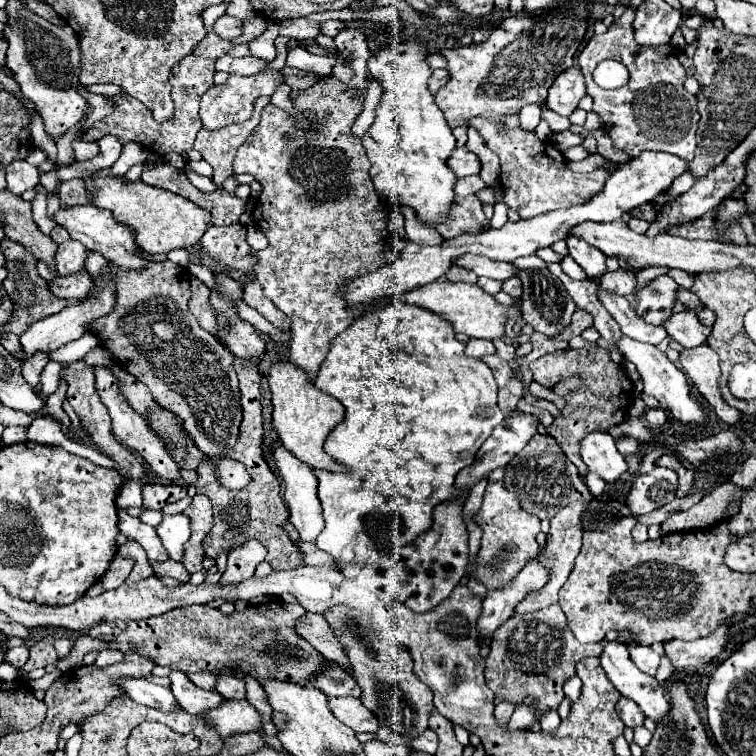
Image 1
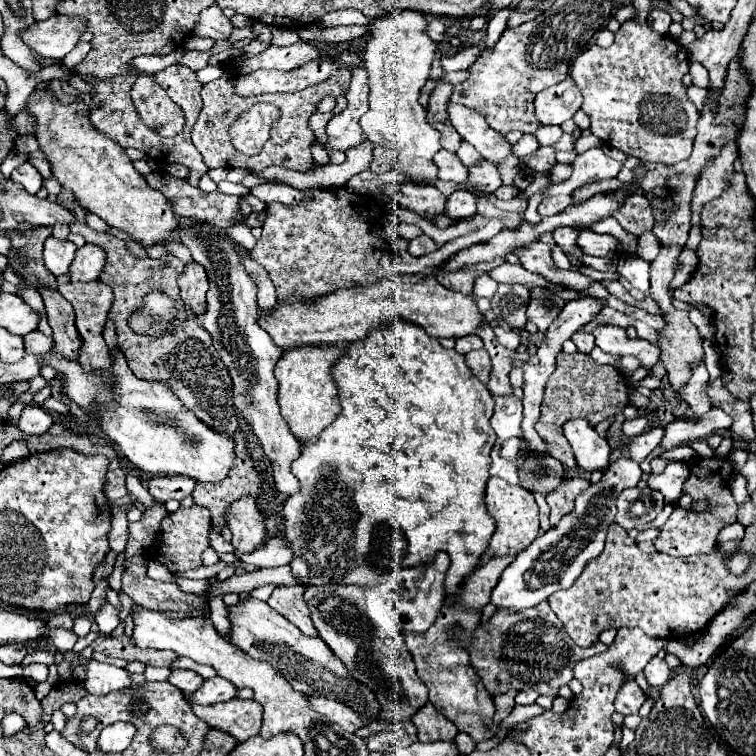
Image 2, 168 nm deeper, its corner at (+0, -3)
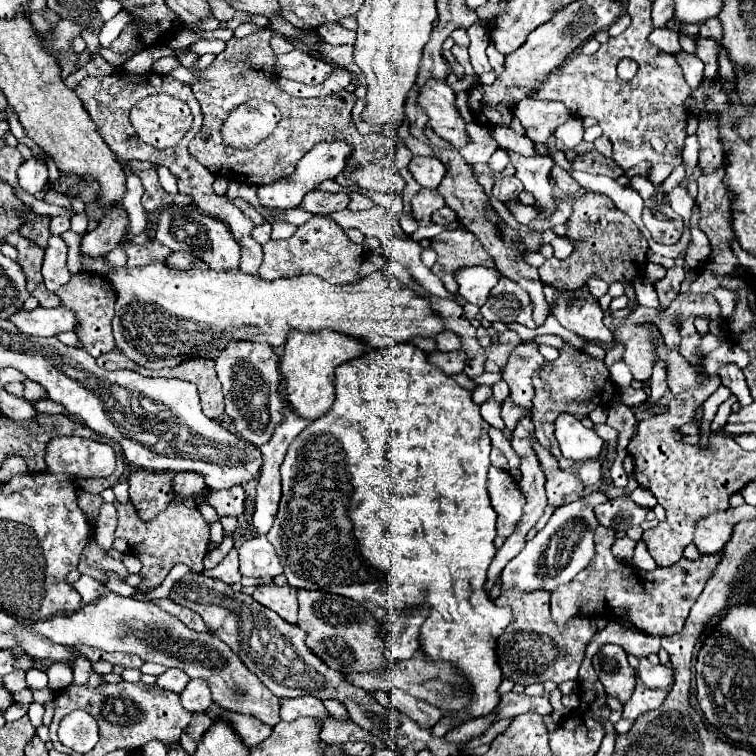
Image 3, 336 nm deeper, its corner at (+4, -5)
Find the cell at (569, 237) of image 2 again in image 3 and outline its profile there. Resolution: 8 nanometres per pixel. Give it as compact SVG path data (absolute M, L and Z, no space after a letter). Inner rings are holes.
M509 152L509 160L515 166L515 176L523 182L525 190L529 190L541 204L549 204L547 210L543 212L543 216L551 216L555 212L553 204L553 192L551 192L551 184L549 184L549 170L553 168L553 158L551 156L543 156L543 158L529 158L529 156L521 156L517 152Z

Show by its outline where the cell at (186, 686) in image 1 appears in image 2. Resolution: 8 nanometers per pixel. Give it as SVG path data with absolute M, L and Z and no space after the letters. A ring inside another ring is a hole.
M191 698L187 702L203 722L207 722L211 728L229 732L239 742L255 736L261 728L263 708L255 700L233 698L229 702L219 702L211 706L199 706L197 702L191 702Z

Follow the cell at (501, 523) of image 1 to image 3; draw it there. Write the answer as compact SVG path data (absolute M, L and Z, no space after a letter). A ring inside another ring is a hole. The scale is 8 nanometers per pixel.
M489 466L489 496L497 512L497 536L507 538L523 516L523 492L507 470Z

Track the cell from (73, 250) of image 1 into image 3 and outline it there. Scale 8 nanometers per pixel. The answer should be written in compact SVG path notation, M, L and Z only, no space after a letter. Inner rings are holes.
M51 236L49 246L45 250L45 260L43 260L45 286L51 292L57 292L57 288L67 284L71 276L73 274L67 268L67 244L63 242L61 236Z

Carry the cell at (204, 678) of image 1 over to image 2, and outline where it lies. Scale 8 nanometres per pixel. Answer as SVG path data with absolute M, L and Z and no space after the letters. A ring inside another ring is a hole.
M173 670L169 676L169 682L173 686L177 686L179 690L183 690L185 694L193 694L195 690L199 690L199 686L205 682L197 672L193 670Z

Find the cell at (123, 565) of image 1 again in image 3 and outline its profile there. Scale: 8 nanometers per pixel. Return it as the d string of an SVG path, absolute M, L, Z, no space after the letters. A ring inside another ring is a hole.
M143 472L129 476L129 496L143 520L155 518L173 502L173 478L177 472Z

